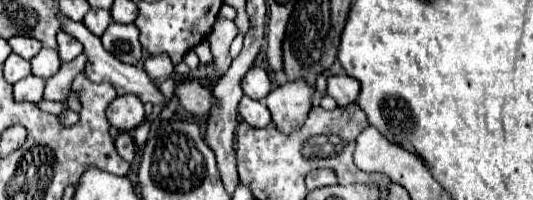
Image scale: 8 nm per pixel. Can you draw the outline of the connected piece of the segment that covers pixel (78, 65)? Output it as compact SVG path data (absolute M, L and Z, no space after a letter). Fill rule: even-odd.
M80 54L76 56L72 62L66 62L60 66L60 70L50 78L46 80L46 88L44 88L44 100L58 100L58 102L64 102L70 94L70 86L72 86L72 80L78 72L82 72L86 66L86 56Z

